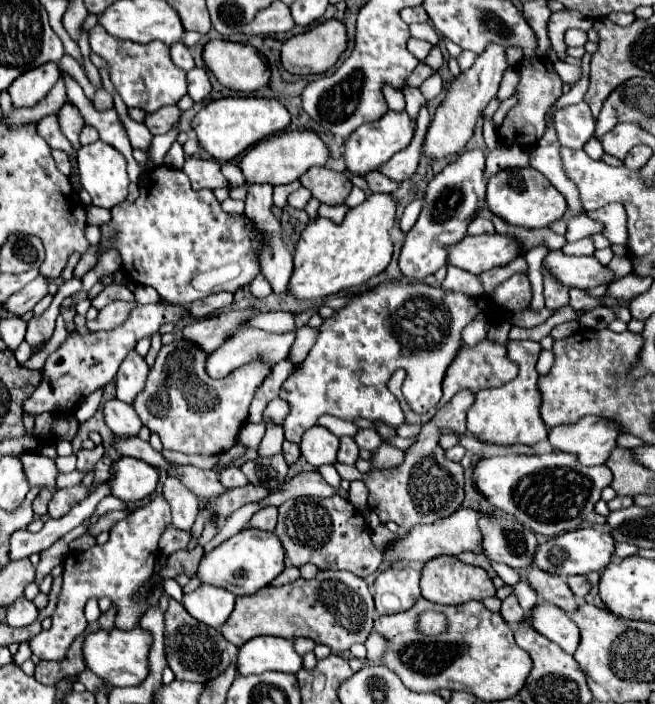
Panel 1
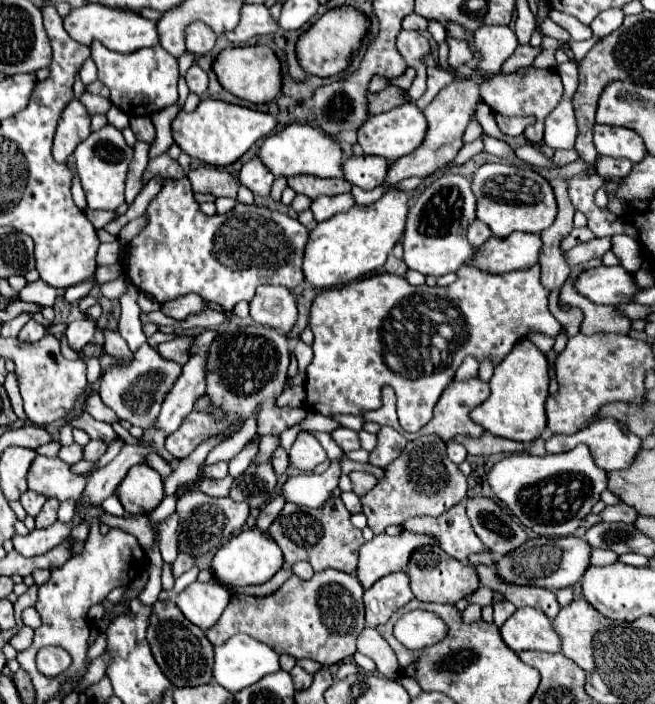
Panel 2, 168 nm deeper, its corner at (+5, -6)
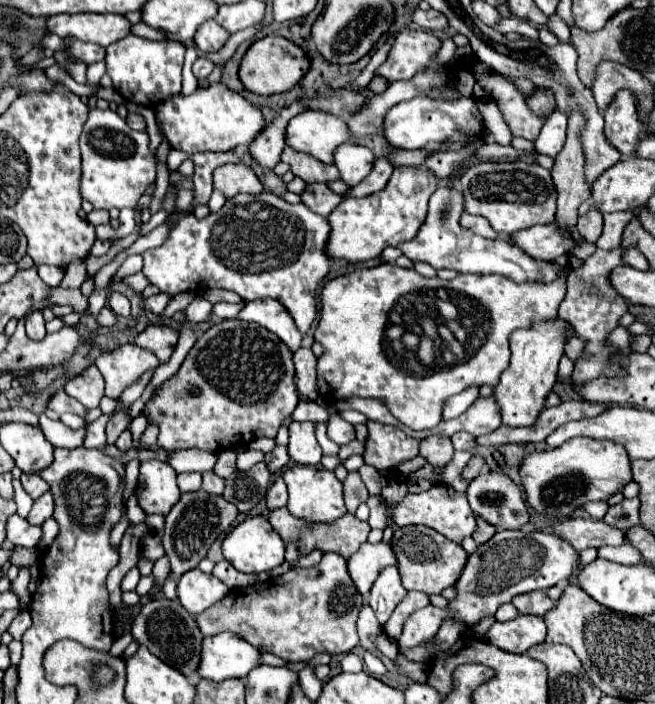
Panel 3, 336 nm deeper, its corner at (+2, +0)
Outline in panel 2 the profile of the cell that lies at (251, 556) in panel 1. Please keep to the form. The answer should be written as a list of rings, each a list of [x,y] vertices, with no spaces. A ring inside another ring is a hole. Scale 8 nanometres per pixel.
[[[258,528],[244,530],[230,538],[214,556],[212,570],[220,584],[224,586],[252,586],[252,584],[264,584],[268,582],[280,568],[284,566],[284,558],[280,552],[280,546]]]

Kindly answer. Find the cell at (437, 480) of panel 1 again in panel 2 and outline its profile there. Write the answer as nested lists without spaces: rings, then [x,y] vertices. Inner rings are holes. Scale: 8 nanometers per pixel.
[[[420,436],[404,448],[402,456],[386,466],[386,476],[362,496],[362,508],[368,518],[368,526],[374,534],[382,534],[388,526],[402,526],[408,518],[426,514],[440,516],[454,504],[466,498],[468,478],[446,456],[446,444],[434,436]]]

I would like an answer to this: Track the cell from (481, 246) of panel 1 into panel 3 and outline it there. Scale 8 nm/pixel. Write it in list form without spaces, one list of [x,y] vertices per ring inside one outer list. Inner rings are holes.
[[[555,224],[547,226],[531,226],[511,236],[511,244],[519,246],[527,256],[543,262],[553,262],[561,254],[571,252],[573,240],[565,238],[555,230]]]

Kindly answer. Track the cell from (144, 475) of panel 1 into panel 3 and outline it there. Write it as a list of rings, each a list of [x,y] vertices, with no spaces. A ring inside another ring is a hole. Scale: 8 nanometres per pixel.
[[[161,460],[141,462],[139,468],[139,488],[137,502],[145,514],[167,516],[169,510],[179,500],[181,492],[177,488],[177,474]]]

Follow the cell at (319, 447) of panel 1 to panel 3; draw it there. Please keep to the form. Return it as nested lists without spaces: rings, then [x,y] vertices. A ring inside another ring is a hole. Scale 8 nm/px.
[[[291,422],[289,424],[289,456],[297,464],[317,466],[321,462],[321,446],[315,438],[315,422]]]

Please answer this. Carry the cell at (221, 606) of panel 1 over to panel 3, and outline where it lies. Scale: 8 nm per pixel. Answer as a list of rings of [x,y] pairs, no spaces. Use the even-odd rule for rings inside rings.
[[[199,568],[187,572],[181,576],[177,584],[179,592],[179,602],[191,612],[191,614],[201,614],[219,600],[223,600],[229,592],[229,588],[217,580],[213,574],[203,574]]]

